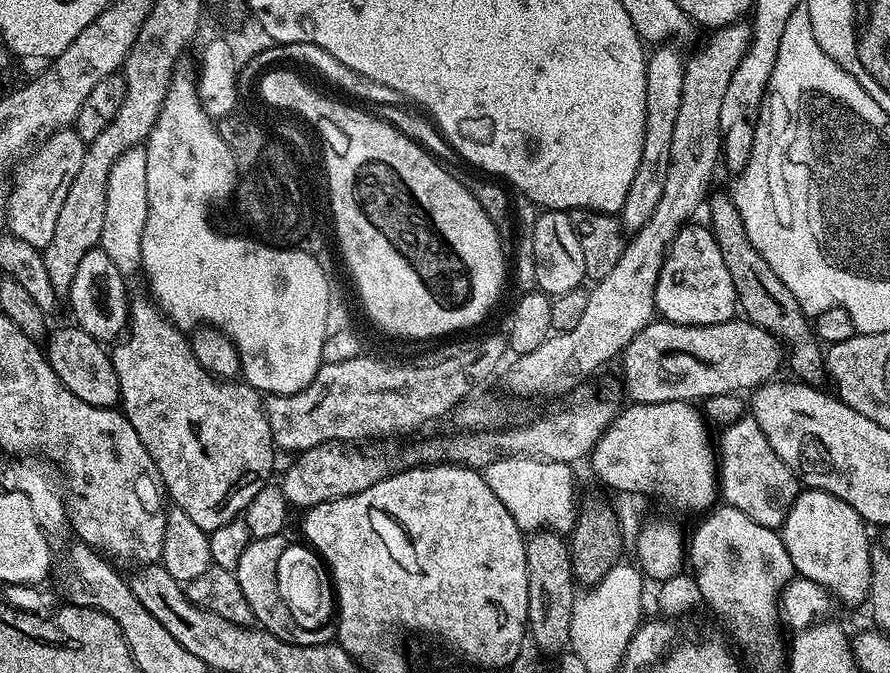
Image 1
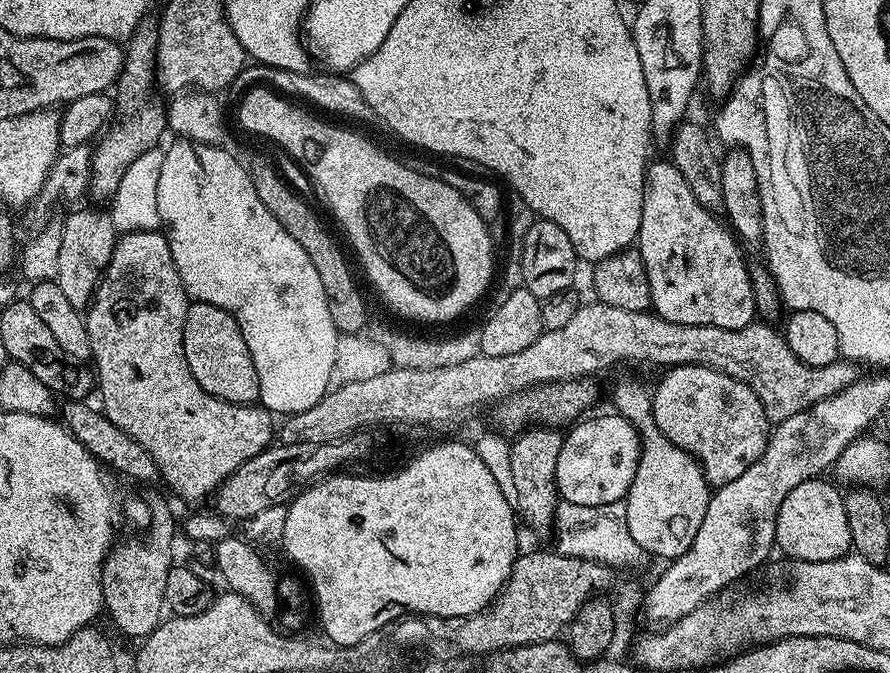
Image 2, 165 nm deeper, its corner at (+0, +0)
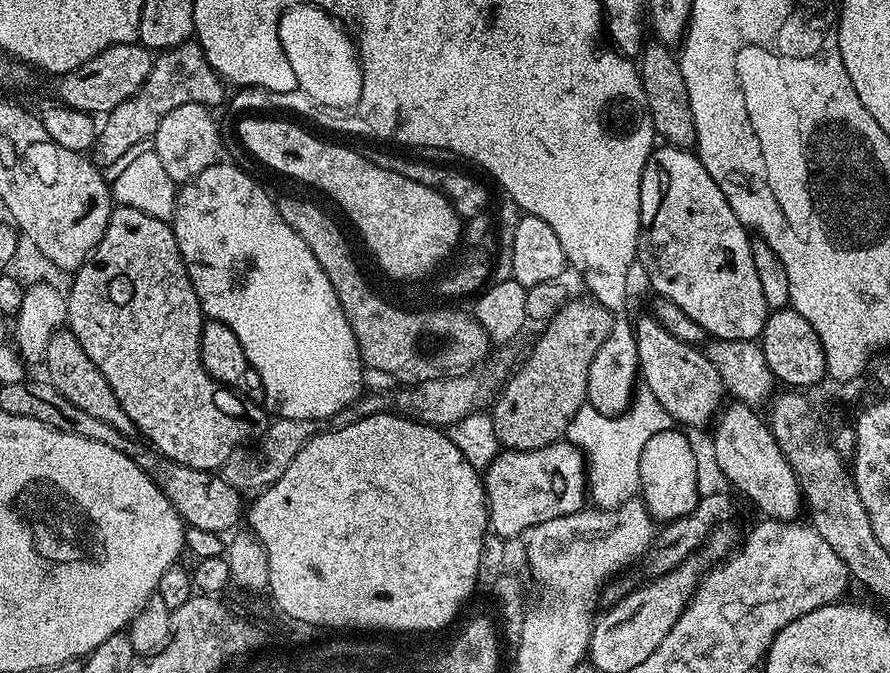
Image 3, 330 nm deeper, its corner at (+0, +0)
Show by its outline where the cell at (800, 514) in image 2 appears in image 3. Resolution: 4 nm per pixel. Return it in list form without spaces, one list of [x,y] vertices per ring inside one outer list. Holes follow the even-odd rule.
[[[739,402],[729,403],[719,415],[718,421],[711,429],[712,432],[712,456],[716,459],[716,468],[737,488],[748,495],[748,500],[769,520],[795,521],[796,516],[802,512],[802,497],[800,483],[796,477],[796,471],[790,466],[790,462],[782,454],[778,442],[774,438],[769,421],[759,416],[757,409],[750,404]]]

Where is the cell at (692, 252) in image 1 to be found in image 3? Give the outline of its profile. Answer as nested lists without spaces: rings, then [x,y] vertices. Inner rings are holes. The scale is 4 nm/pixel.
[[[671,146],[653,147],[640,187],[640,237],[636,243],[639,267],[644,267],[656,296],[665,296],[690,314],[709,337],[718,340],[755,341],[766,326],[769,306],[754,270],[749,229],[736,217],[718,182],[710,178],[695,151]]]

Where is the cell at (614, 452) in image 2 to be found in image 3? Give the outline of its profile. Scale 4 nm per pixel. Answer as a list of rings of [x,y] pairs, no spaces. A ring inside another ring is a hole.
[[[564,438],[550,446],[542,446],[538,450],[501,451],[499,456],[492,459],[490,466],[483,469],[482,479],[484,493],[488,499],[488,522],[491,531],[503,538],[523,537],[529,528],[538,526],[542,522],[550,522],[550,518],[562,518],[566,514],[581,511],[589,495],[584,454],[576,445],[569,444]]]

